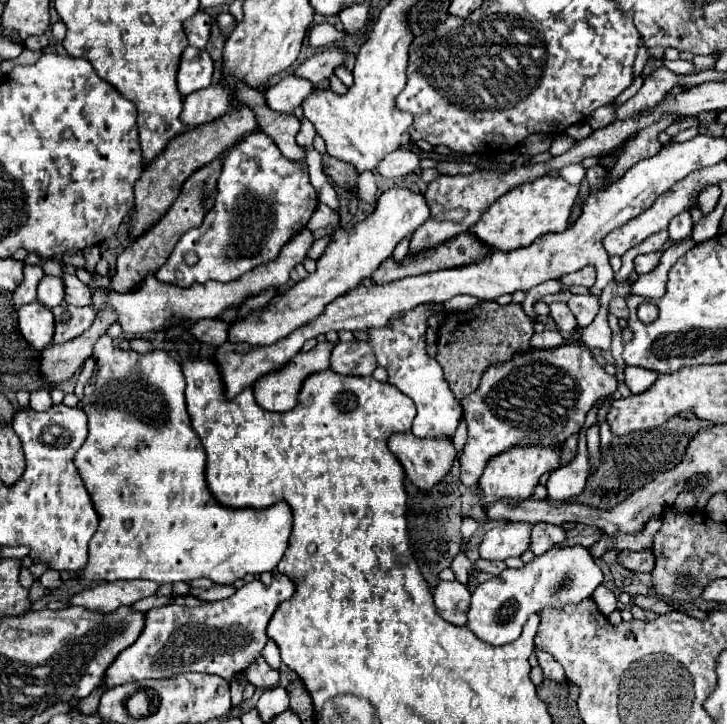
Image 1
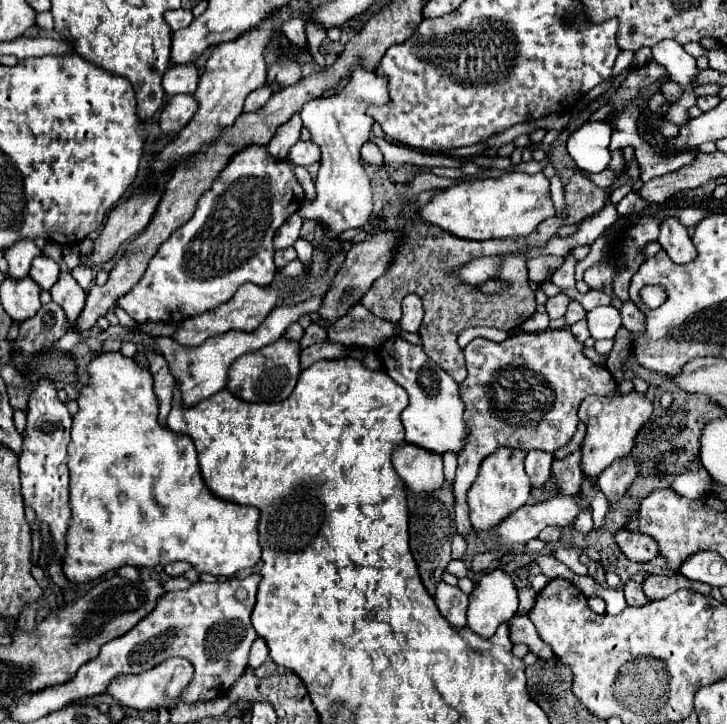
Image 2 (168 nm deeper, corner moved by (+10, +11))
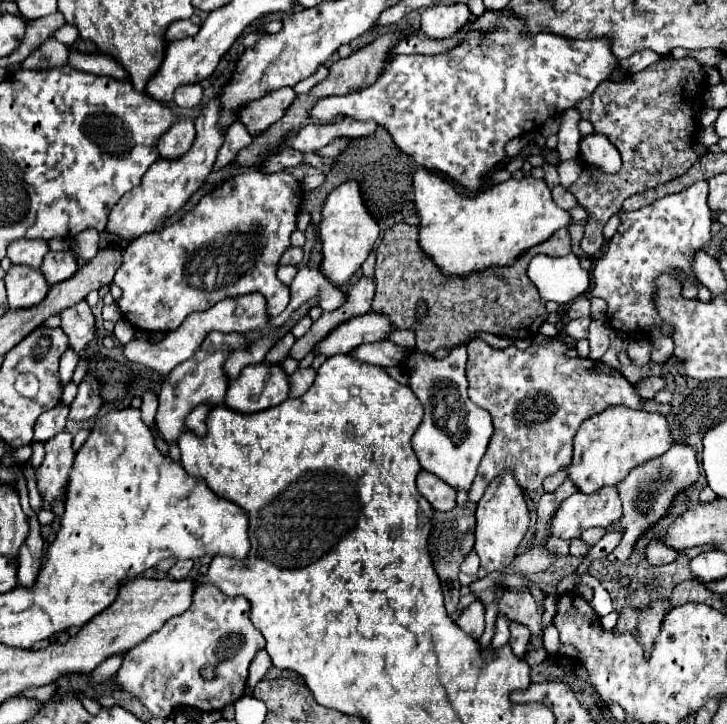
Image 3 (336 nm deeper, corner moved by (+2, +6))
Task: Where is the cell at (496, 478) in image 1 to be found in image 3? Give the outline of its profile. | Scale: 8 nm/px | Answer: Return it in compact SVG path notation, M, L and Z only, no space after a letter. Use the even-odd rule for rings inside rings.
M506 470L500 476L496 476L496 480L490 482L482 500L476 506L478 510L476 510L474 548L480 556L480 568L486 572L504 572L512 564L512 558L516 556L516 546L524 538L528 524L530 524L524 490L520 490L520 484L516 482L514 474Z

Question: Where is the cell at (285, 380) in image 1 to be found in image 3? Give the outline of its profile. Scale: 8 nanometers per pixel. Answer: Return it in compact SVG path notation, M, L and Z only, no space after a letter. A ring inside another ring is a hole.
M248 364L246 370L240 372L238 378L232 378L228 382L228 392L226 392L226 406L236 410L236 412L260 412L272 406L278 406L280 402L290 398L290 378L284 374L280 364Z

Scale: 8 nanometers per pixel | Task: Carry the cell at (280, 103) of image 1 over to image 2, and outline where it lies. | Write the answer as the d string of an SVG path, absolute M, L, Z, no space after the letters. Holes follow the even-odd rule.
M262 85L260 89L256 89L256 93L250 93L250 95L246 97L246 103L244 103L244 113L258 111L258 109L268 101L270 95L272 95L272 89L268 89L266 85Z

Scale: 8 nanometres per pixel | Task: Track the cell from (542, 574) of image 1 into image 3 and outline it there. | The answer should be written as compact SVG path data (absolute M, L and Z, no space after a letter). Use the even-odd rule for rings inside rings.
M498 616L496 618L496 626L494 626L494 638L492 638L492 648L498 650L500 646L504 646L510 638L510 630L508 630L510 620L506 616Z

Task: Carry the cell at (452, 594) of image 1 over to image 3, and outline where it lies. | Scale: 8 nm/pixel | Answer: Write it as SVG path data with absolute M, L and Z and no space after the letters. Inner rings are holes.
M472 602L468 608L464 608L456 620L456 624L474 640L478 640L484 632L484 606L480 602Z

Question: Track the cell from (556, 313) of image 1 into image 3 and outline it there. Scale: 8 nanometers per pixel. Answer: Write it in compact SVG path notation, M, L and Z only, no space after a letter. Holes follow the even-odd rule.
M576 298L570 302L570 306L566 308L566 320L574 320L574 318L582 318L582 316L590 316L590 300L588 298Z

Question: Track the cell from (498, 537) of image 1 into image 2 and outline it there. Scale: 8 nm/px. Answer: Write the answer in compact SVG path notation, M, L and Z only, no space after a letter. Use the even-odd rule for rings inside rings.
M576 493L574 497L566 497L566 495L556 495L552 499L546 499L542 503L536 505L524 505L520 507L516 513L512 513L510 517L506 517L498 527L494 527L494 541L500 545L524 545L530 539L536 539L540 535L542 529L556 525L556 527L568 527L576 521L578 513L590 509L590 501L580 493Z

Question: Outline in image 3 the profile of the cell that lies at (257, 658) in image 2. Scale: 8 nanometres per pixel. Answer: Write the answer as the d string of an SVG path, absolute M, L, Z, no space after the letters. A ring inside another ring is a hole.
M260 650L260 652L254 656L252 664L250 664L250 678L248 678L250 694L252 694L252 690L256 688L256 684L264 678L264 674L266 674L266 670L268 670L270 666L272 666L272 662L270 662L270 658L268 658L268 652L266 652L266 650Z

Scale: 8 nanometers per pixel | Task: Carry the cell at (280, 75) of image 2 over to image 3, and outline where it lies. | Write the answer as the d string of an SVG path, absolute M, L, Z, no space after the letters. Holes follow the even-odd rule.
M294 88L272 90L264 98L248 104L240 112L240 122L244 122L248 126L248 130L250 130L250 134L256 136L262 130L266 130L270 124L274 124L276 120L280 120L282 114L284 114L284 110L292 104L294 98L296 98Z

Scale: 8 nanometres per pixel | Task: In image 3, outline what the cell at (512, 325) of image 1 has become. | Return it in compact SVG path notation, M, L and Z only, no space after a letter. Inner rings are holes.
M400 222L384 232L376 254L376 296L372 310L390 318L392 328L414 328L416 348L424 354L434 354L438 348L458 346L468 336L476 332L490 332L504 338L526 338L534 340L540 326L546 322L548 312L532 282L526 276L528 262L536 254L548 254L552 257L570 254L568 230L558 230L546 242L524 252L514 264L492 266L468 276L444 276L440 268L420 250L418 244L418 226ZM426 302L428 314L424 320L416 320L416 304Z

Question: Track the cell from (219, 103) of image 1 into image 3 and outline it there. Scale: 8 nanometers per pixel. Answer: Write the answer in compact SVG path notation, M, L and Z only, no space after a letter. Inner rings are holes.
M178 120L158 142L158 152L162 158L180 158L194 142L194 120Z

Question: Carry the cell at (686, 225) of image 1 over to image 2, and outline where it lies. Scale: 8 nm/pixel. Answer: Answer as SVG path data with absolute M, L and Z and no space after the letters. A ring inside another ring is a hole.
M666 219L662 223L658 243L668 253L668 257L672 257L672 261L678 265L690 263L698 255L688 235L688 229L684 229L684 225L680 225L676 219Z

